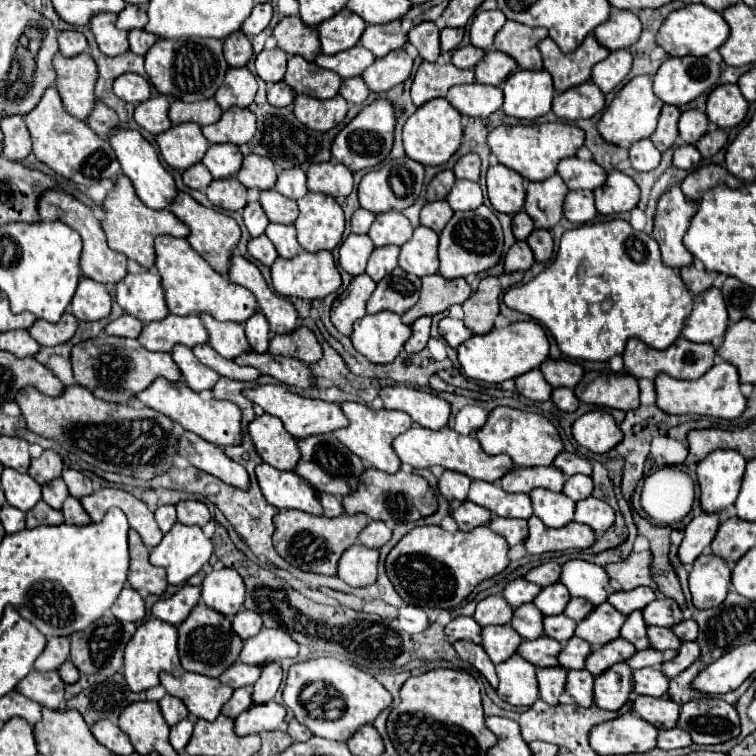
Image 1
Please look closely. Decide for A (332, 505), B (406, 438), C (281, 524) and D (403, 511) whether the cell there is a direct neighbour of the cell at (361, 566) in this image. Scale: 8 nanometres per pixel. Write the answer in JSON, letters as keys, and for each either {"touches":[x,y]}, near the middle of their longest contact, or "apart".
{"A":"apart","B":"apart","C":{"touches":[341,556]},"D":"apart"}

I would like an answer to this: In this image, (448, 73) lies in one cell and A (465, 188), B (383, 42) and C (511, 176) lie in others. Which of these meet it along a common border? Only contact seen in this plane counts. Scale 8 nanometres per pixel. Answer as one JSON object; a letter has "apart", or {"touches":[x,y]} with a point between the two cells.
{"A":"apart","B":"apart","C":"apart"}

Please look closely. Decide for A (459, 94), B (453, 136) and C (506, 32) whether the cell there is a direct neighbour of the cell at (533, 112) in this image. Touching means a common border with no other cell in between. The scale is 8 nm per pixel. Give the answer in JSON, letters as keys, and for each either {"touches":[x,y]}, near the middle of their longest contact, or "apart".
{"A":{"touches":[503,96]},"B":"apart","C":{"touches":[530,69]}}

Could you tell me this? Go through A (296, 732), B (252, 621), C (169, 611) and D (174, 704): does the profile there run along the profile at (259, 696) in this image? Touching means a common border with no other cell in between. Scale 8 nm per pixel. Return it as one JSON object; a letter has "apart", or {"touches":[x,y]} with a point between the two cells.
{"A":"apart","B":"apart","C":"apart","D":"apart"}

